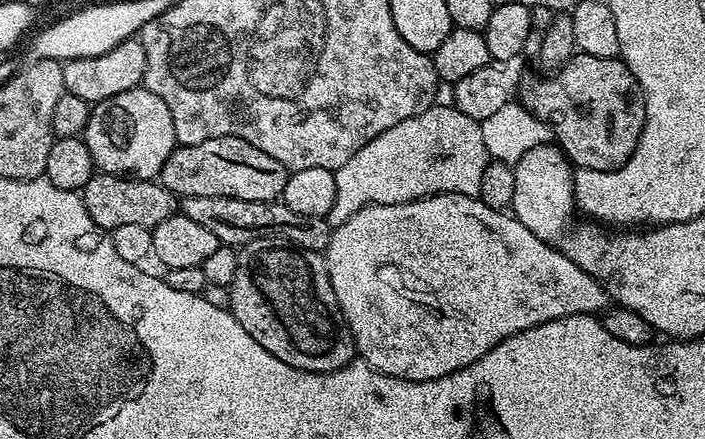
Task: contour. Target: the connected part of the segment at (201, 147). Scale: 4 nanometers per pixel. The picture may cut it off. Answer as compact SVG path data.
M227 136L206 138L206 142L194 146L177 146L170 158L166 158L166 166L162 166L158 180L177 198L246 198L246 202L258 202L280 200L289 175L289 169L284 168L282 162L270 158L270 154L258 150L258 146L250 146L250 142L242 138Z

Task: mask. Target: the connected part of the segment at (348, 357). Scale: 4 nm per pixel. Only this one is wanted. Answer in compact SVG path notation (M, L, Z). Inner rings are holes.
M255 240L243 245L238 252L238 270L234 282L228 288L232 317L274 358L282 358L286 366L294 366L307 372L333 372L347 368L357 359L356 343L350 326L338 306L334 286L330 282L328 267L323 255L298 248L294 244L279 240Z

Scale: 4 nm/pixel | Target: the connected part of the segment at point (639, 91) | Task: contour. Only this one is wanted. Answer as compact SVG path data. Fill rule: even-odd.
M577 51L576 55L570 58L570 62L566 62L558 69L555 69L551 74L544 74L544 77L539 80L538 77L529 75L524 78L520 83L518 91L518 100L526 111L532 112L531 114L535 119L547 124L552 130L555 143L558 145L561 152L568 157L569 161L576 168L585 168L586 170L602 170L603 172L613 172L618 170L625 164L626 161L634 154L634 150L638 146L640 136L644 132L644 119L646 118L646 110L644 109L644 89L638 86L638 82L634 78L634 74L630 74L630 70L624 65L623 60L617 57L592 57L588 53Z

